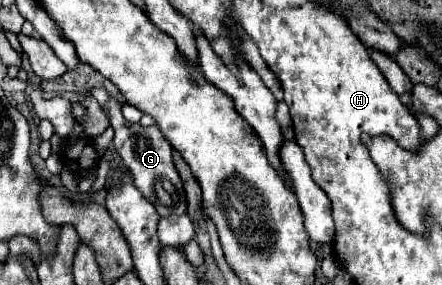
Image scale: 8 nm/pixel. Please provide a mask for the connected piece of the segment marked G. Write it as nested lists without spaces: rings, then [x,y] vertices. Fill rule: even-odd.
[[[114,98],[108,100],[108,116],[110,124],[114,128],[114,148],[118,156],[122,158],[124,166],[132,172],[134,184],[140,188],[146,200],[150,200],[160,216],[172,216],[172,214],[184,214],[188,210],[186,204],[186,192],[182,186],[182,180],[174,168],[172,162],[172,146],[164,138],[164,134],[154,128],[154,132],[142,132],[140,124],[130,124],[122,116],[122,104]]]

